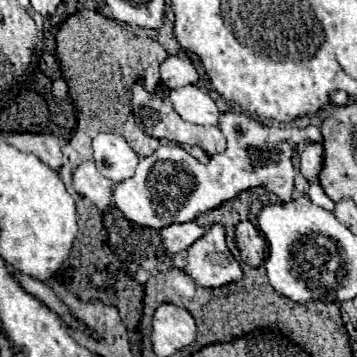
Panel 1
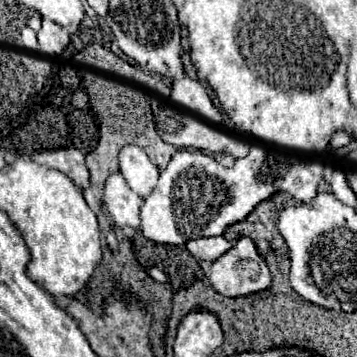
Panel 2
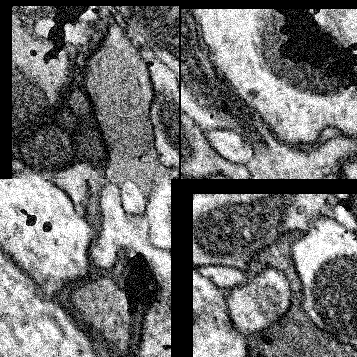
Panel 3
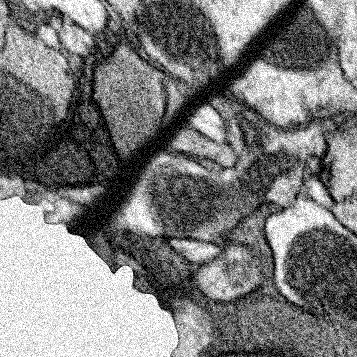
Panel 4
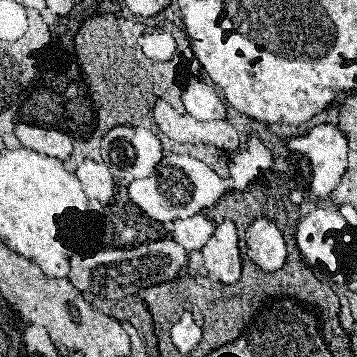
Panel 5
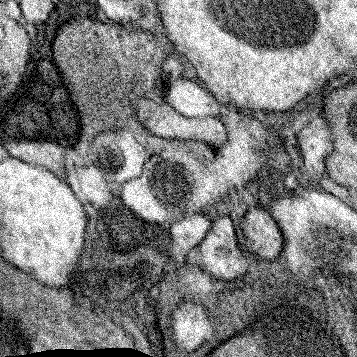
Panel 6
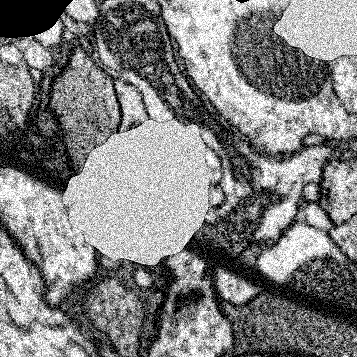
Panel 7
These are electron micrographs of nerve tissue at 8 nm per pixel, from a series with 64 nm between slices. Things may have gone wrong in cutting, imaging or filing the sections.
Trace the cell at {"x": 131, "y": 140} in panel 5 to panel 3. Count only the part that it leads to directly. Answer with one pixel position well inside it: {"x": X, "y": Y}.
{"x": 135, "y": 204}

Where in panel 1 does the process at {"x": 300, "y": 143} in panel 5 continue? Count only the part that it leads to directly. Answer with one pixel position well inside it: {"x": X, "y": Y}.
{"x": 312, "y": 159}

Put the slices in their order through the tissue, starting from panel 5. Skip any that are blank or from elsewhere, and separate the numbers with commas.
5, 6, 1, 2, 4, 7, 3

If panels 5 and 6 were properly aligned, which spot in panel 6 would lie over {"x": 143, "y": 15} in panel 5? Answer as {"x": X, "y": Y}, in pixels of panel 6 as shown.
{"x": 119, "y": 16}

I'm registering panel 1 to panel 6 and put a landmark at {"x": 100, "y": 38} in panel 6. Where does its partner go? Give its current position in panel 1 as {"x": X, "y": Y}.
{"x": 105, "y": 34}

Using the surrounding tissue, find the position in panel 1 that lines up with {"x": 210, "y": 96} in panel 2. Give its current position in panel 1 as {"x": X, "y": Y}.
{"x": 201, "y": 62}

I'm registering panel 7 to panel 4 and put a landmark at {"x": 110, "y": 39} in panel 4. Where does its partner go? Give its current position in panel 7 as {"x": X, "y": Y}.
{"x": 65, "y": 50}

